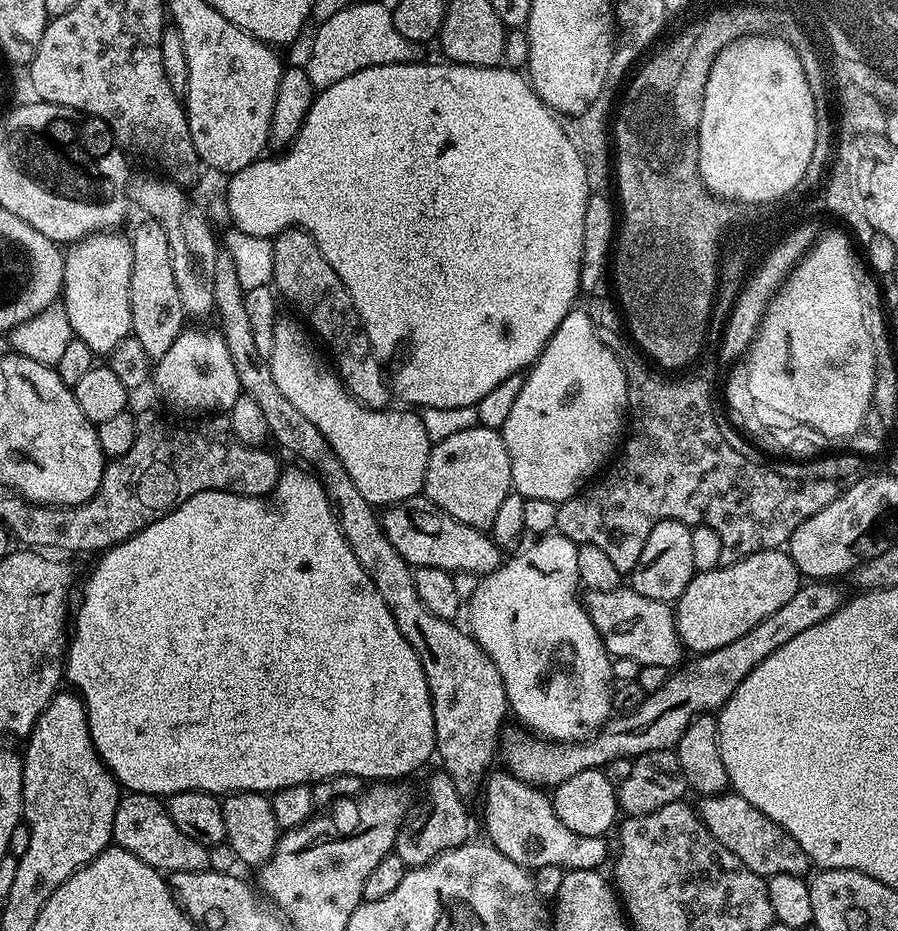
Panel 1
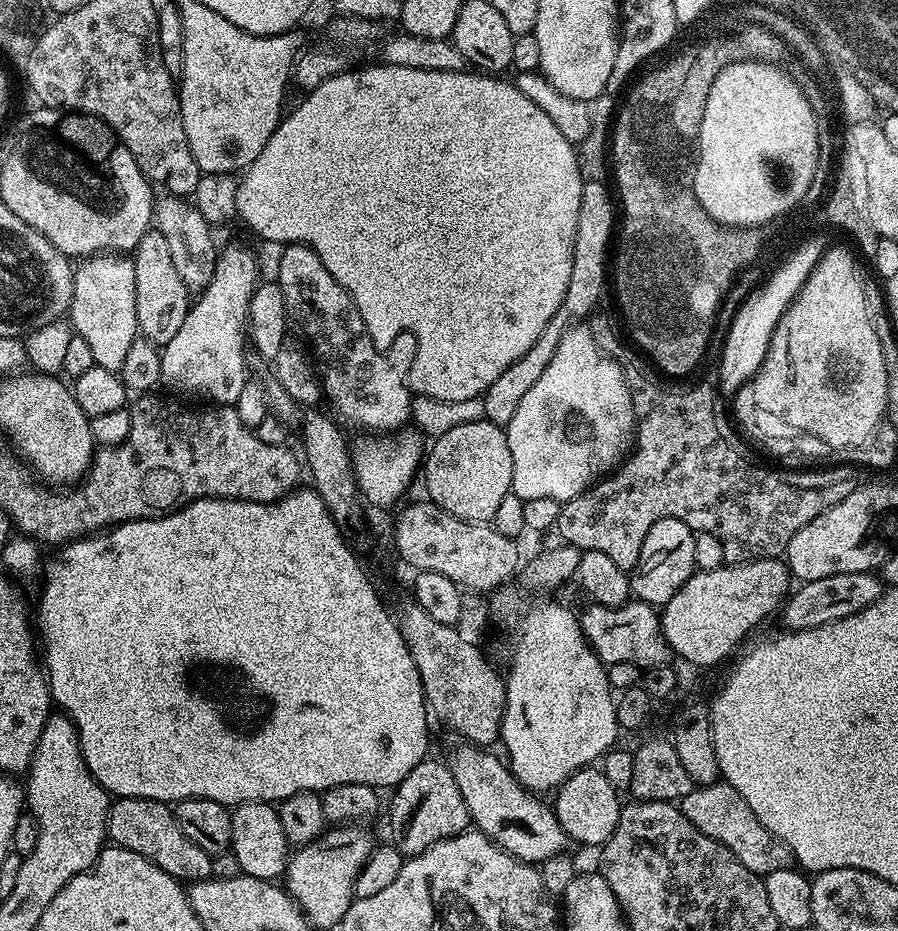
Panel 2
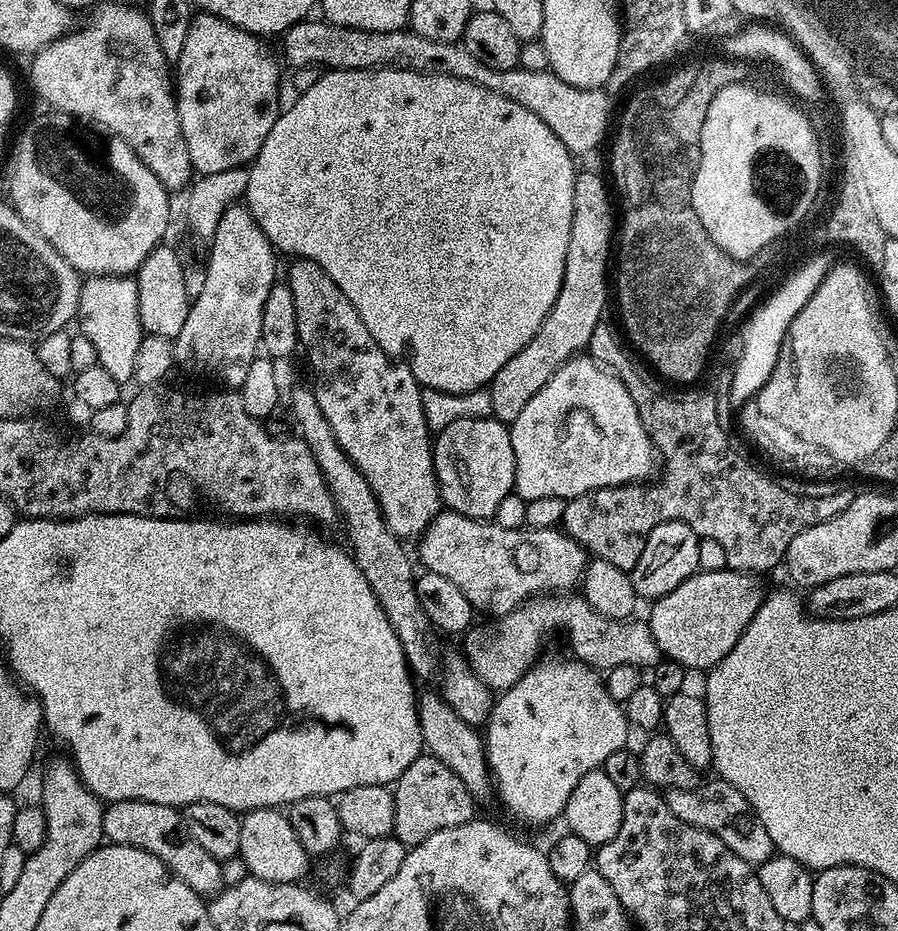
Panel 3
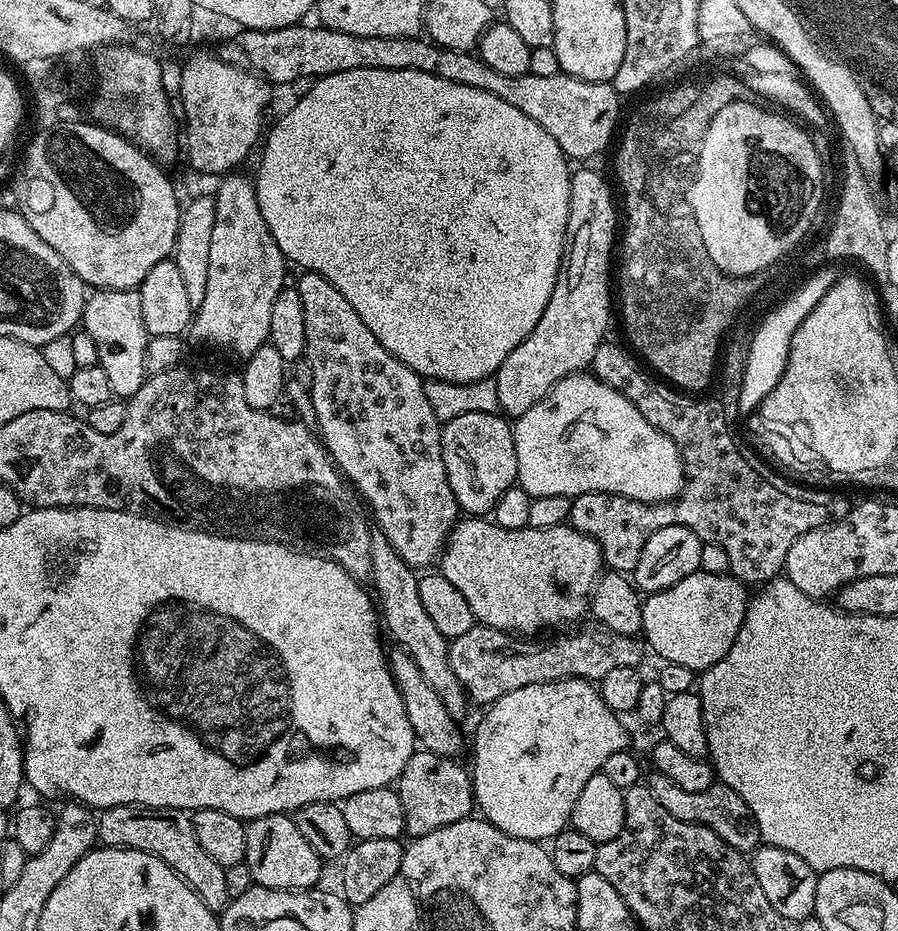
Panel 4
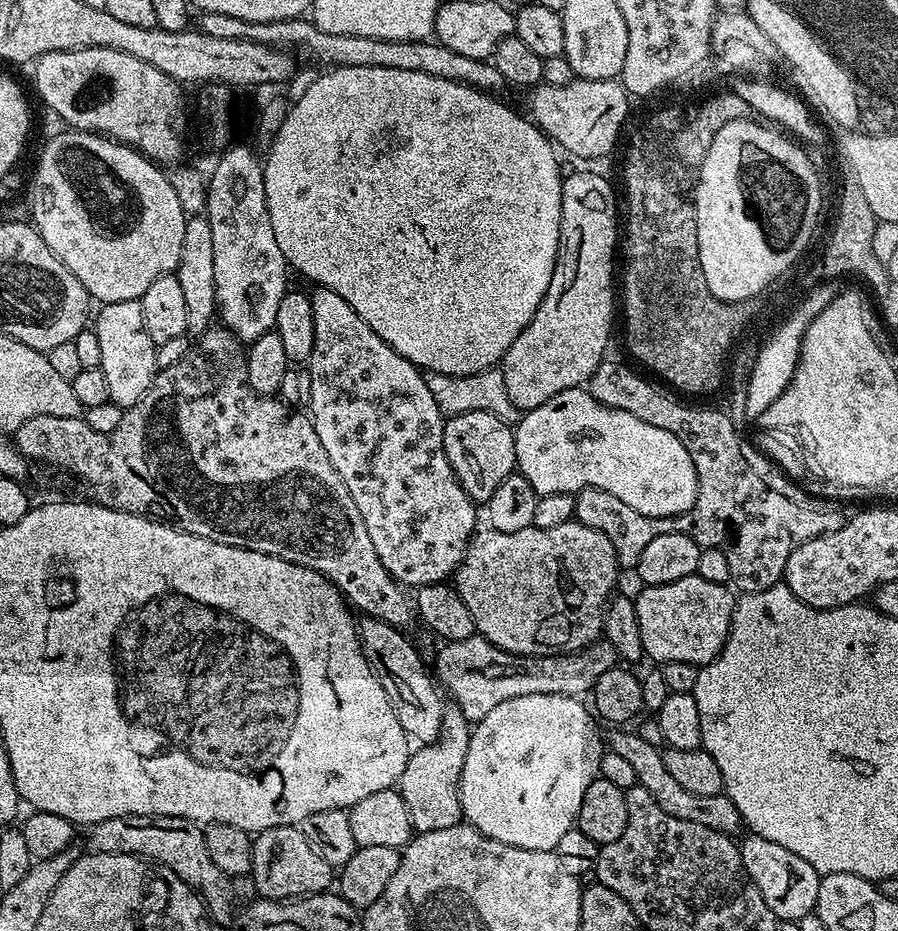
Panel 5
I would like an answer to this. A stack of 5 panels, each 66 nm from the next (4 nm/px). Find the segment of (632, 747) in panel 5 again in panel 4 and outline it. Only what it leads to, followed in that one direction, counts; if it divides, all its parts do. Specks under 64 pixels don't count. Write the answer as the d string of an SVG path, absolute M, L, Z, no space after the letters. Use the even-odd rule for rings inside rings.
M655 770L649 771L649 773L649 776L648 773L646 776L648 788L654 794L654 798L658 798L658 806L662 806L662 810L666 810L666 814L670 814L682 822L690 822L714 830L714 834L718 834L718 838L722 838L722 842L734 846L734 850L739 852L751 854L761 847L760 831L746 802L742 802L742 798L738 798L738 794L734 794L734 790L730 790L725 784L713 782L706 790L691 792L682 790L682 786L678 786L670 778L666 778L666 774Z

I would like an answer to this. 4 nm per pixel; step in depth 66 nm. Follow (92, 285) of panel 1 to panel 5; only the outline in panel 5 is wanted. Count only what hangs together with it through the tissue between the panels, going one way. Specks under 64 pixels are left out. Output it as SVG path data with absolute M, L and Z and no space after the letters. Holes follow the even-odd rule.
M139 300L110 302L99 310L101 312L97 316L95 313L94 316L94 330L98 334L98 347L102 349L102 362L99 368L102 370L102 374L106 374L106 382L110 386L111 403L126 409L134 406L134 402L138 402L138 398L142 398L142 394L146 394L146 390L152 384L152 379L156 377L158 371L156 366L157 343L150 338L150 334L146 334L142 322L142 306Z

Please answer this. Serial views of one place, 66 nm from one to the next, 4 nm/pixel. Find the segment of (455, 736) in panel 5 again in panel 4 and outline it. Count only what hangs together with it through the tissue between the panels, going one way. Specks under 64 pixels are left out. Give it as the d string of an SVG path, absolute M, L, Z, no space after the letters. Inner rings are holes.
M379 530L373 531L370 538L370 566L372 575L370 584L376 587L375 599L378 601L378 612L382 617L383 627L396 639L395 643L414 658L414 664L418 670L422 670L422 678L434 686L434 694L442 698L442 706L450 710L452 715L463 717L464 707L469 707L468 693L458 682L454 670L450 670L450 658L448 657L448 637L434 626L433 620L426 615L426 609L422 606L422 598L418 598L418 576L412 565L407 564L390 546L390 542ZM423 750L412 753L398 781L404 811L404 831L409 837L425 836L473 815L472 777L469 769L465 765L463 768L460 762L450 756L439 756Z

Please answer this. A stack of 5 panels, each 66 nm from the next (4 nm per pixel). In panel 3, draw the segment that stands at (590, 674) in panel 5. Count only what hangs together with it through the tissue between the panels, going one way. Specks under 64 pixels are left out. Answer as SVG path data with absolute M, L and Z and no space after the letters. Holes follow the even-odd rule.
M580 594L533 596L514 611L485 621L485 624L477 623L463 633L462 654L478 678L482 678L482 682L493 690L514 687L522 674L537 663L536 651L540 648L540 639L550 635L555 628L568 631L571 655L597 670L627 664L641 670L651 670L662 658L658 642L654 642L654 634L643 619L611 620L598 614L598 610L586 603Z

